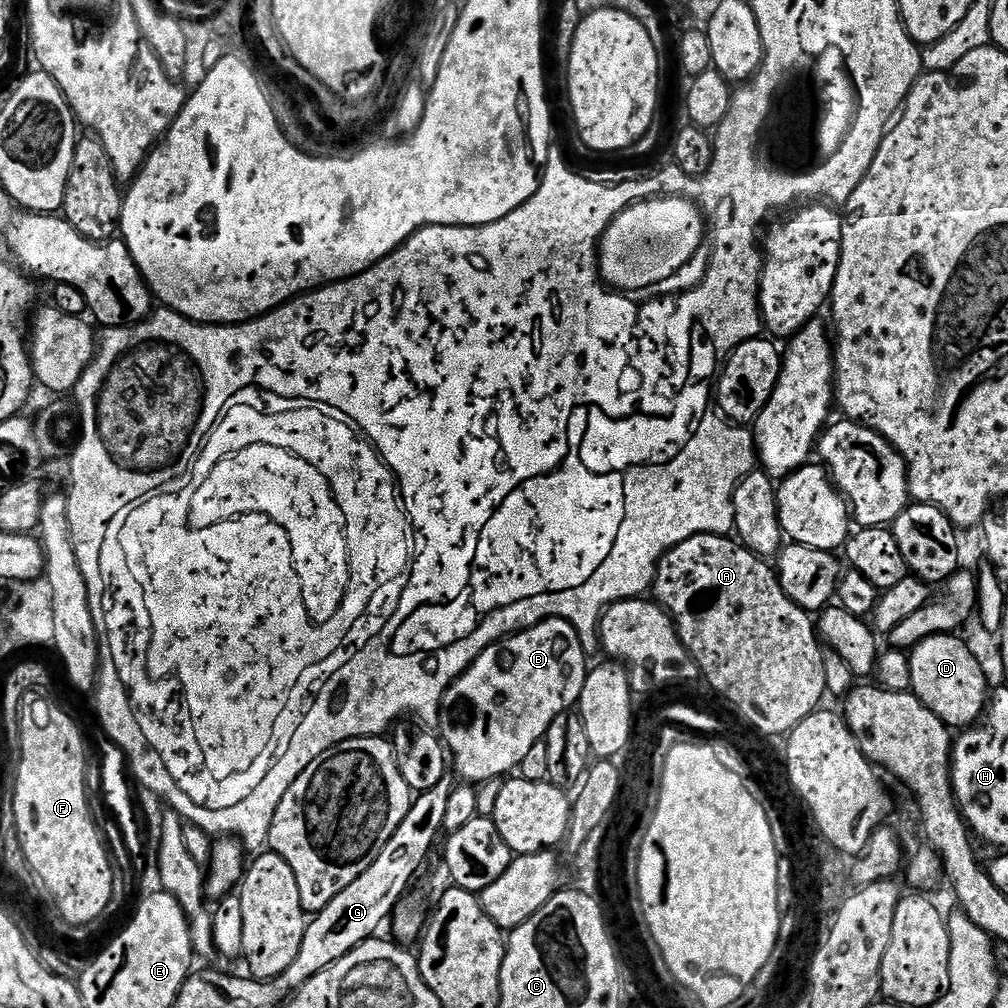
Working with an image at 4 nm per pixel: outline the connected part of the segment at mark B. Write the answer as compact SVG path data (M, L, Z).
M558 619L543 620L482 650L476 661L448 687L440 704L439 735L450 753L455 775L461 781L480 786L483 780L499 781L515 773L534 744L545 739L554 718L579 705L582 686L590 671L587 659L576 628Z

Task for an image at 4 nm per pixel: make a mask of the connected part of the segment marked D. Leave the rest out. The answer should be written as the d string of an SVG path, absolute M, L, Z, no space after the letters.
M956 634L931 636L911 649L909 660L911 692L952 730L967 730L983 717L990 699L984 668Z

